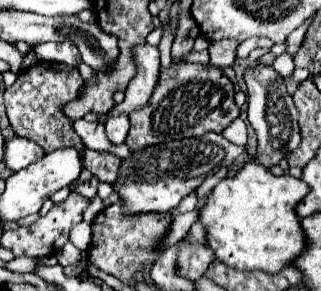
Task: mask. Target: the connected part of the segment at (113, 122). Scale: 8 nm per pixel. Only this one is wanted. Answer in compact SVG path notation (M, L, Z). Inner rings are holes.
M123 114L109 118L105 128L107 128L107 138L111 144L123 144L127 138L127 132L129 132L129 118Z

